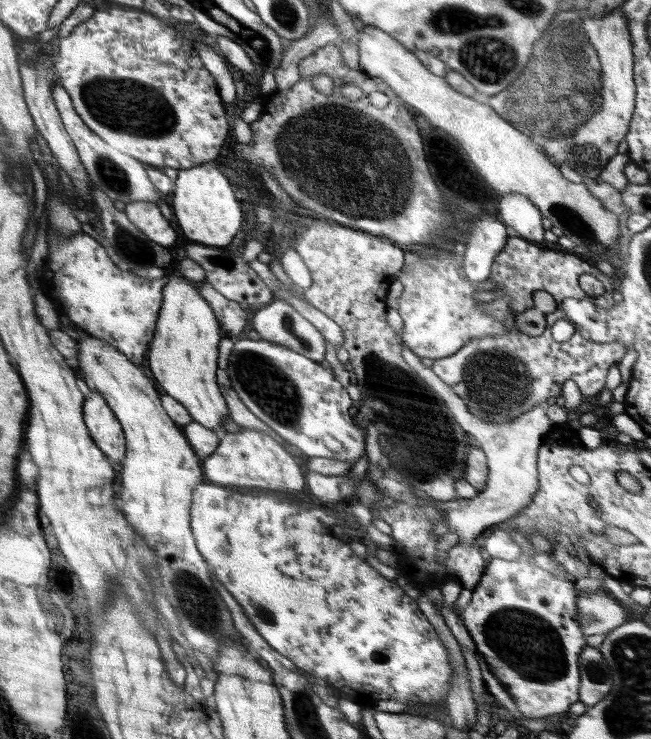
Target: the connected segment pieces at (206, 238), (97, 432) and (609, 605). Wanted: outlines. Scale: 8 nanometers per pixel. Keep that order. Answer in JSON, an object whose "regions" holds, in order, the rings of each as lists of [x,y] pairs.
{"regions":[[[[212,162],[200,166],[179,170],[172,194],[173,216],[182,230],[184,238],[194,243],[211,247],[225,247],[239,241],[244,227],[244,212],[235,198],[228,178]]],[[[94,388],[83,404],[83,416],[87,421],[88,432],[98,447],[111,456],[114,463],[122,464],[126,452],[122,424],[104,397]]],[[[584,589],[577,592],[576,606],[580,630],[586,638],[592,635],[608,634],[626,623],[628,609],[623,608],[614,597]]]]}

